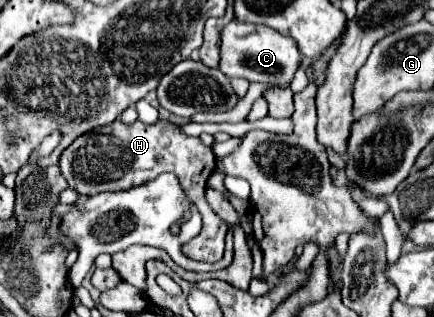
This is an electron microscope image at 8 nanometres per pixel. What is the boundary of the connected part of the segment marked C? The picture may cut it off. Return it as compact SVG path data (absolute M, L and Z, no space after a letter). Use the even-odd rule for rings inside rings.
M231 21L221 31L221 63L219 69L227 77L243 77L247 81L275 83L287 87L297 71L297 63L301 53L295 43L285 35L279 35L275 29L265 25L247 25L239 21Z

